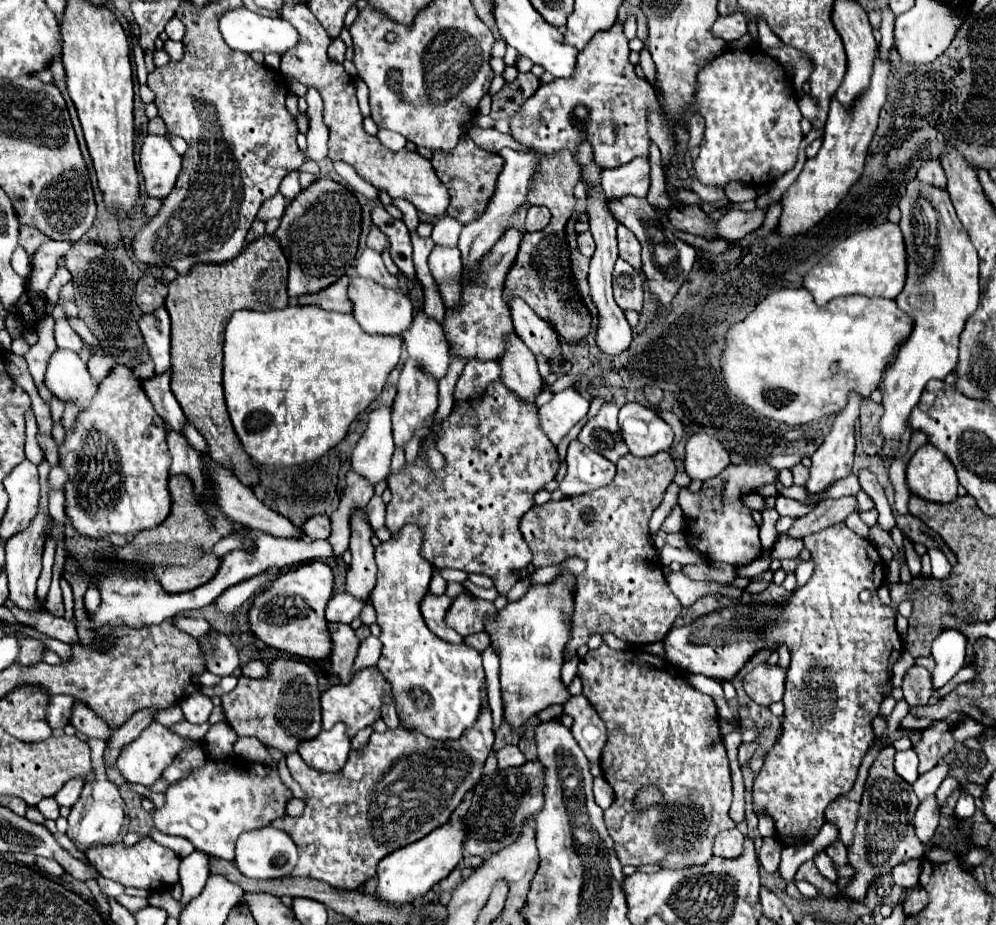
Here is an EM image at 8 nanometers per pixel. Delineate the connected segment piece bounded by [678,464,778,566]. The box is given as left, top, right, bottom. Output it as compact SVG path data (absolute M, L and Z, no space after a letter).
M740 464L740 466L728 466L716 478L706 480L700 490L702 494L698 498L692 498L688 488L682 488L678 504L688 516L688 530L686 530L688 542L712 562L724 562L732 566L744 566L754 562L762 550L758 538L758 526L750 516L750 508L746 508L738 500L738 492L752 492L762 484L774 484L776 478L778 472L764 464L754 464L754 466Z

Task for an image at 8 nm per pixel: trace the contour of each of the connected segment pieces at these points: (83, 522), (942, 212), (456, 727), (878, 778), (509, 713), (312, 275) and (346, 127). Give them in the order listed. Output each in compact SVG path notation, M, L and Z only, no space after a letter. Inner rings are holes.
M126 366L112 368L112 372L100 382L98 394L94 396L90 408L76 418L76 430L66 434L66 440L60 446L60 464L70 474L68 486L64 488L66 516L74 528L88 538L100 538L100 532L134 534L148 530L158 526L170 514L170 454L166 446L164 420L154 412L148 396L142 390L142 384Z
M912 180L908 182L906 194L900 200L900 212L902 212L900 228L902 228L904 244L906 244L908 274L906 274L906 286L896 298L896 304L914 320L914 328L912 328L912 334L902 342L896 360L886 366L880 386L878 386L878 390L882 392L882 406L884 406L884 414L880 418L880 436L884 444L894 444L892 460L900 460L908 452L910 438L914 434L914 430L908 424L908 418L914 406L918 404L924 386L930 380L944 380L956 368L958 338L964 328L964 322L974 314L978 306L978 294L980 294L978 292L978 254L954 212L948 192L942 188L926 186L918 180Z
M406 524L376 548L378 580L370 602L376 608L382 630L380 642L384 644L376 666L392 684L392 698L402 728L434 740L456 740L482 714L482 684L486 682L486 674L476 648L466 642L444 642L428 630L420 614L420 600L432 578L432 564L420 554L422 540L424 532L420 526ZM416 690L424 694L420 700L414 696Z
M886 746L878 758L874 760L874 764L868 770L868 780L866 780L866 788L864 788L864 796L860 802L860 810L858 810L858 820L856 820L856 830L854 830L854 842L848 848L848 864L854 868L854 876L852 880L844 886L844 892L840 892L838 882L832 882L828 878L824 878L818 868L814 866L814 862L804 862L794 880L806 880L810 882L816 890L820 898L836 898L836 896L844 896L848 902L862 902L870 884L880 878L882 874L890 872L892 866L900 864L900 862L908 862L912 858L920 858L920 854L924 854L924 846L922 842L914 836L914 810L918 808L920 800L916 798L912 786L908 782L904 782L896 770L894 770L894 746Z
M562 570L560 576L542 586L534 584L526 596L518 602L508 602L508 606L500 612L496 612L494 618L488 618L486 632L492 638L492 646L500 654L500 686L502 686L502 700L504 700L504 712L508 722L518 728L522 726L530 716L538 714L550 704L562 704L564 698L568 698L568 690L562 686L560 680L560 668L562 668L562 650L570 638L568 634L568 618L572 614L572 582L574 574Z
M318 178L286 208L274 234L290 262L288 296L294 300L328 288L354 266L360 236L360 204L352 192L334 180Z
M284 4L280 8L280 16L290 22L300 34L300 42L292 50L282 54L280 72L292 80L302 82L304 86L316 86L320 90L320 96L324 100L324 124L330 130L328 158L350 164L360 178L374 184L378 190L386 190L392 198L406 198L428 216L446 214L446 208L450 206L450 192L436 176L432 164L418 152L406 148L402 152L386 150L384 146L380 146L378 138L370 136L362 128L364 116L358 108L354 80L346 74L342 64L330 62L326 50L332 38L324 34L324 28L320 26L320 22L316 22L316 16L306 8L306 4Z

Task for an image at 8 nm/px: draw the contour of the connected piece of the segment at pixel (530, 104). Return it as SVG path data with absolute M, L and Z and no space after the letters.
M616 22L610 30L604 30L592 38L582 54L578 54L574 74L570 78L556 78L550 84L542 84L524 106L510 118L510 136L536 154L560 154L568 150L576 156L578 146L582 142L590 142L594 152L594 162L600 168L618 168L636 156L648 156L652 138L648 134L648 114L650 108L658 110L654 88L638 78L634 72L634 64L630 62L628 38L622 32L622 24Z

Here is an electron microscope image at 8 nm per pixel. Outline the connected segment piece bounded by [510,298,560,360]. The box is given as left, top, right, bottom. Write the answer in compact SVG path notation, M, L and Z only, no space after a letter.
M514 298L510 304L510 314L516 326L516 334L520 334L522 342L530 348L532 354L542 354L550 360L552 354L560 350L560 340L556 332L540 316L536 316L526 302Z

